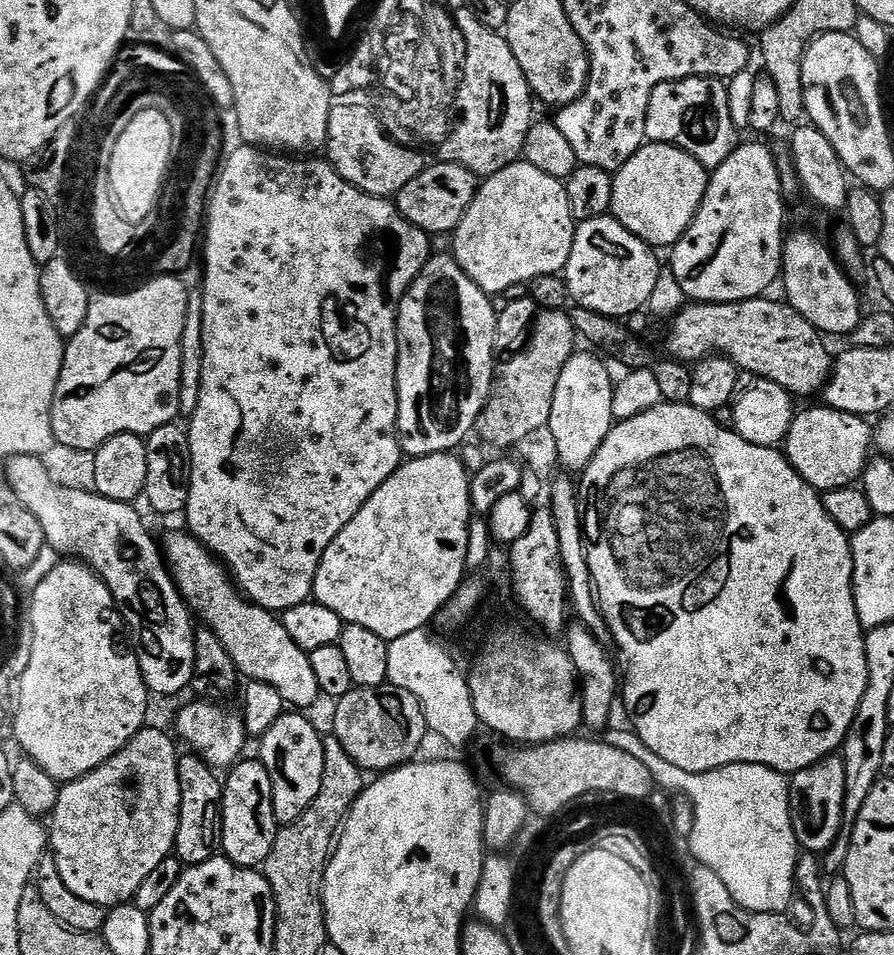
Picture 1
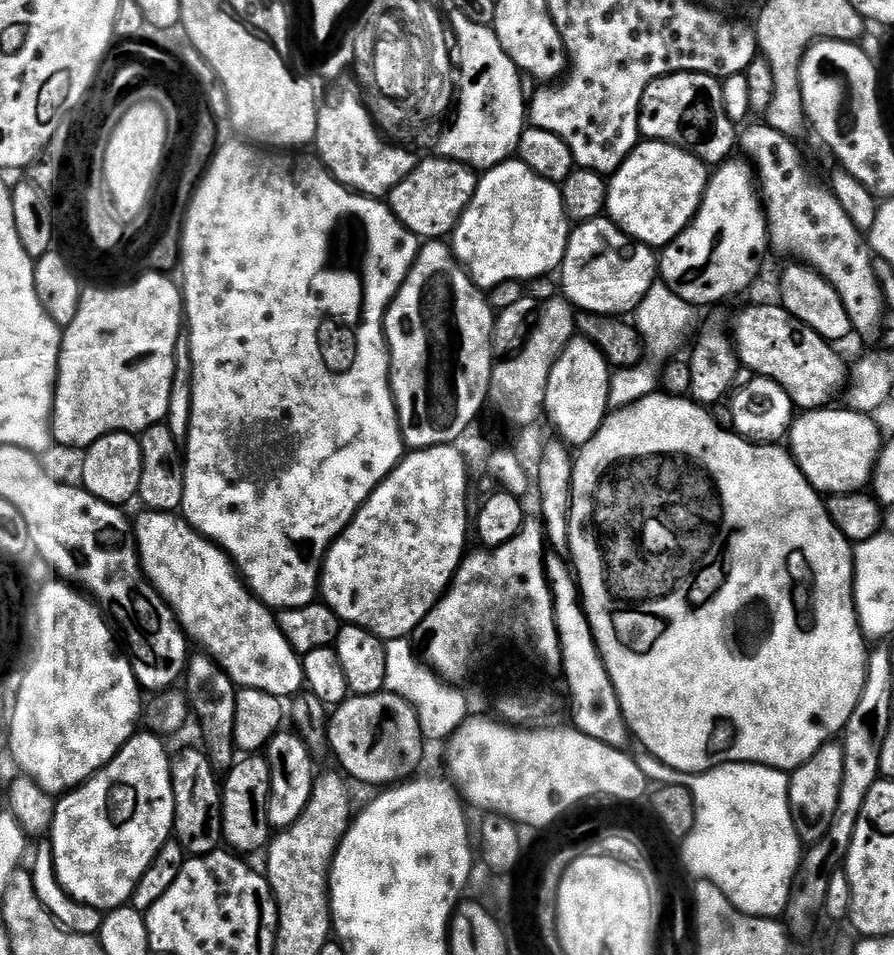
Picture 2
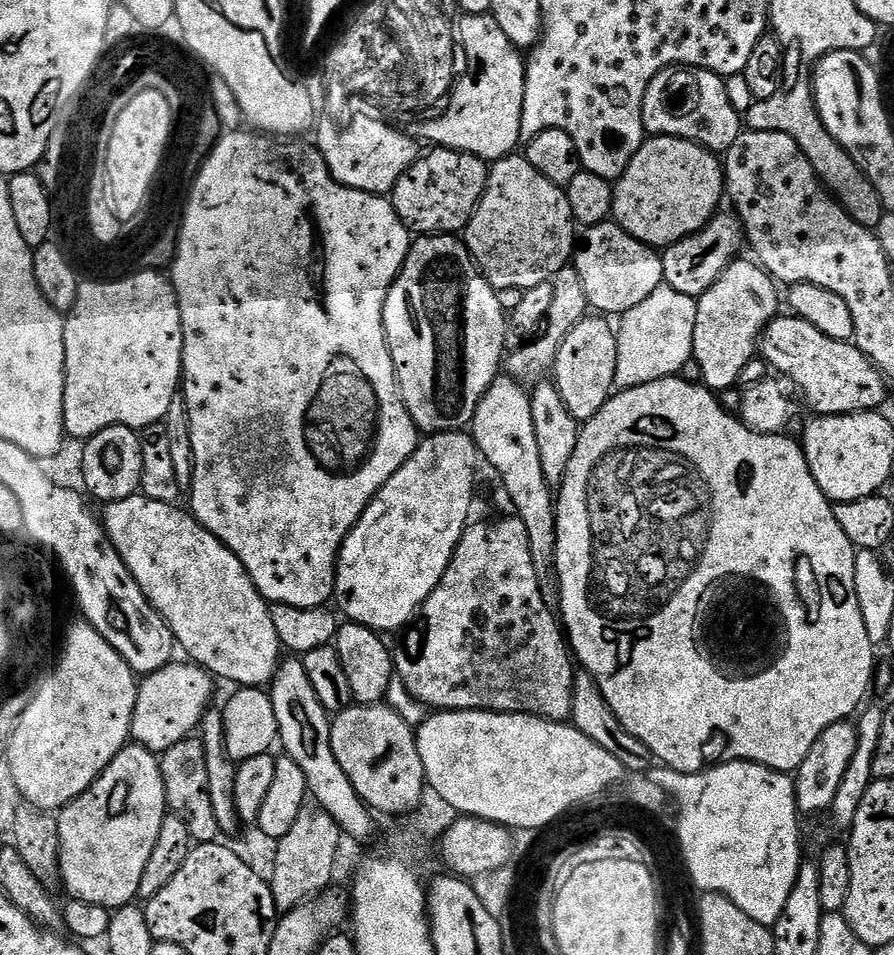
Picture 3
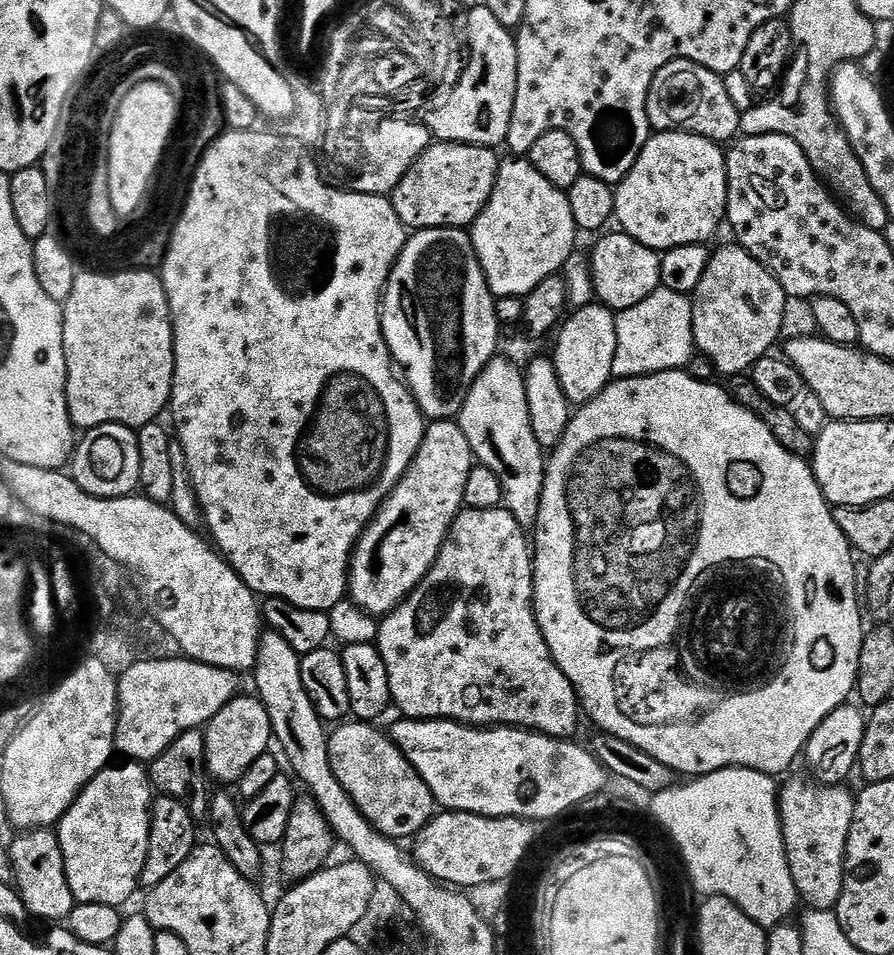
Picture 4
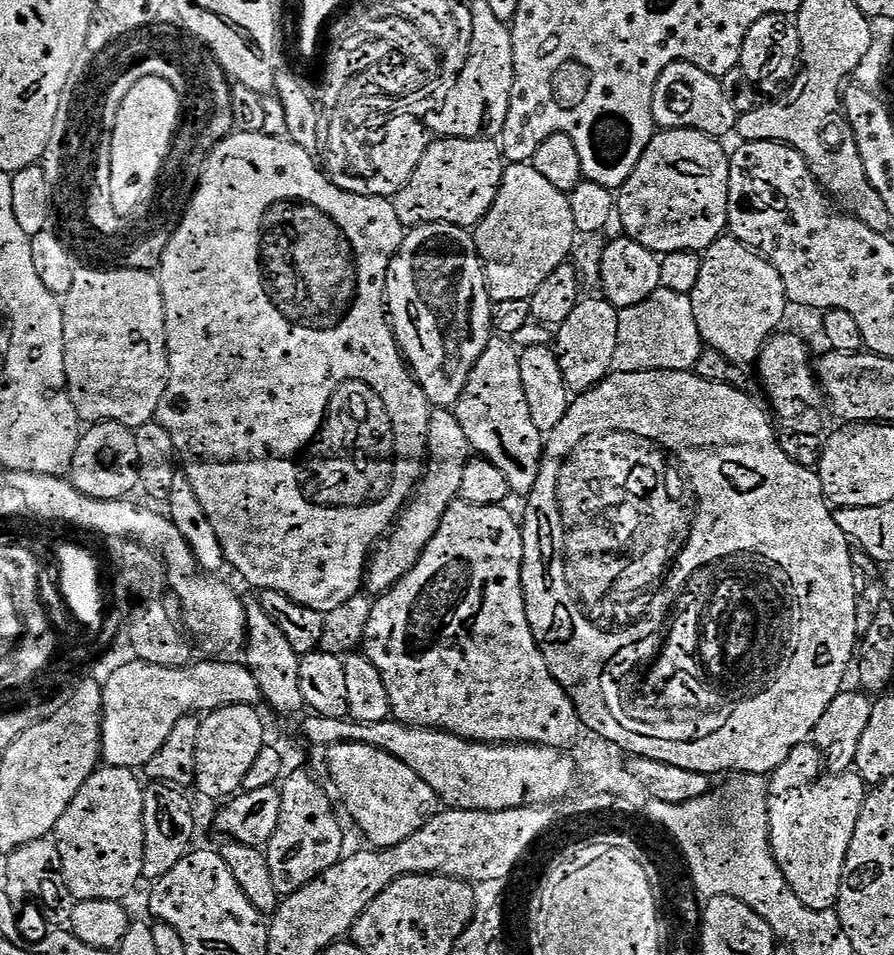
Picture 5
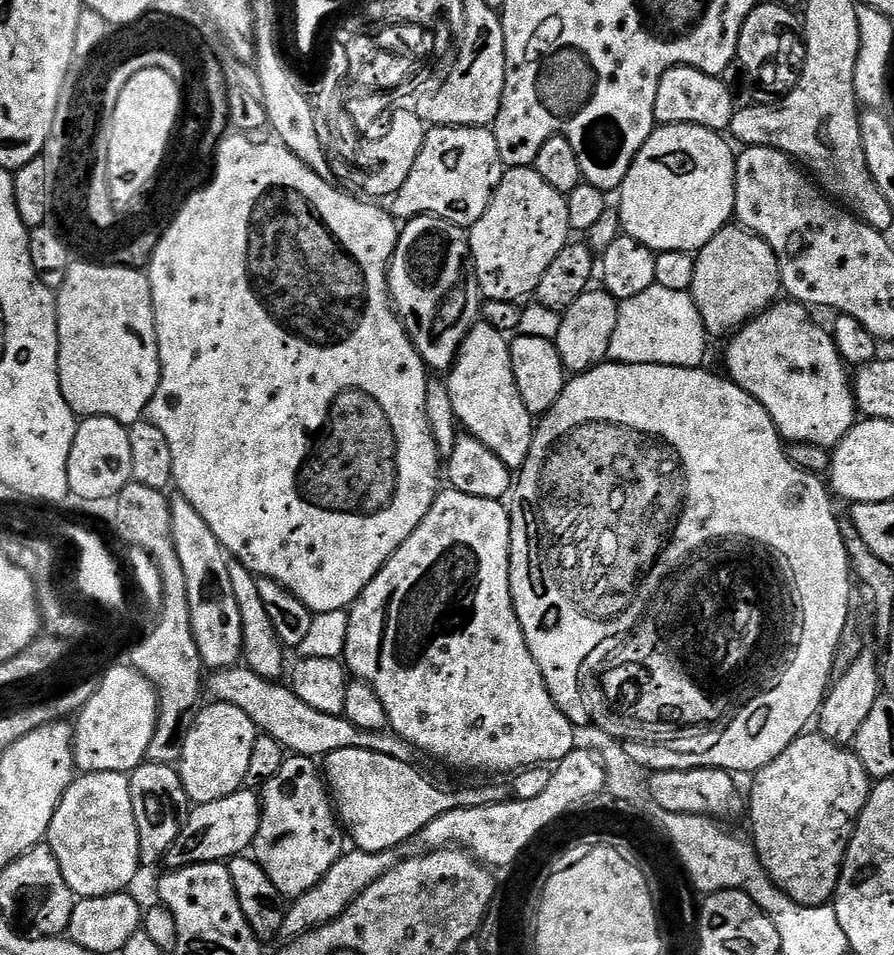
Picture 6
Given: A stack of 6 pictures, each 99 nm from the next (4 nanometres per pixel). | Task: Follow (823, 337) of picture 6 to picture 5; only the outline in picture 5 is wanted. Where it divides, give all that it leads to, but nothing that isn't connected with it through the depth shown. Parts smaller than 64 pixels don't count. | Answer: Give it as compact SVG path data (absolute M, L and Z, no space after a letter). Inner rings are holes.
M780 330L773 335L772 339L764 345L758 355L758 379L762 385L763 395L768 395L772 403L771 411L785 416L785 421L792 422L795 416L804 416L811 408L822 404L822 387L817 373L814 371L814 364L808 361L808 348L800 336L792 332Z

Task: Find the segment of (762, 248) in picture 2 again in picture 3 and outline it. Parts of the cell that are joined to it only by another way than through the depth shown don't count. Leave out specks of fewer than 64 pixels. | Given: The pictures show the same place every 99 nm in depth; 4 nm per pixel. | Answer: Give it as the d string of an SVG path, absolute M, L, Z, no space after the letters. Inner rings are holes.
M717 214L701 232L695 232L692 236L663 249L664 283L678 290L678 294L698 298L706 290L710 290L714 282L718 282L720 275L741 255L740 247L743 249L745 244L746 237L739 219L732 214Z

